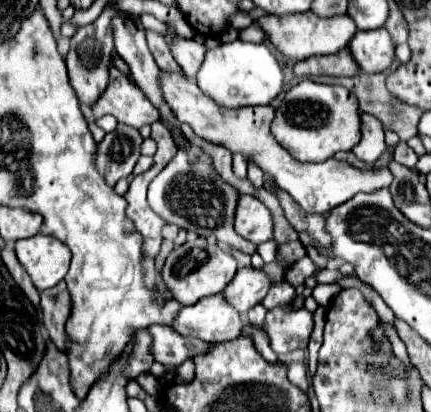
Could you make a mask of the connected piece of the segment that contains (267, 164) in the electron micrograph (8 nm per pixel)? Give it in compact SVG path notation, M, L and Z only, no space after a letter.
M160 70L160 92L170 110L174 112L176 120L182 124L190 124L192 130L216 144L224 144L232 152L242 152L246 158L252 158L264 174L272 176L276 184L286 190L306 212L320 212L326 214L338 204L344 204L358 192L374 192L380 188L390 186L392 174L388 168L376 170L358 170L346 162L338 162L336 158L328 158L322 164L304 164L292 158L272 136L270 122L274 118L272 106L250 106L250 108L222 108L214 104L210 96L202 94L194 80L188 80L184 74L174 74Z

